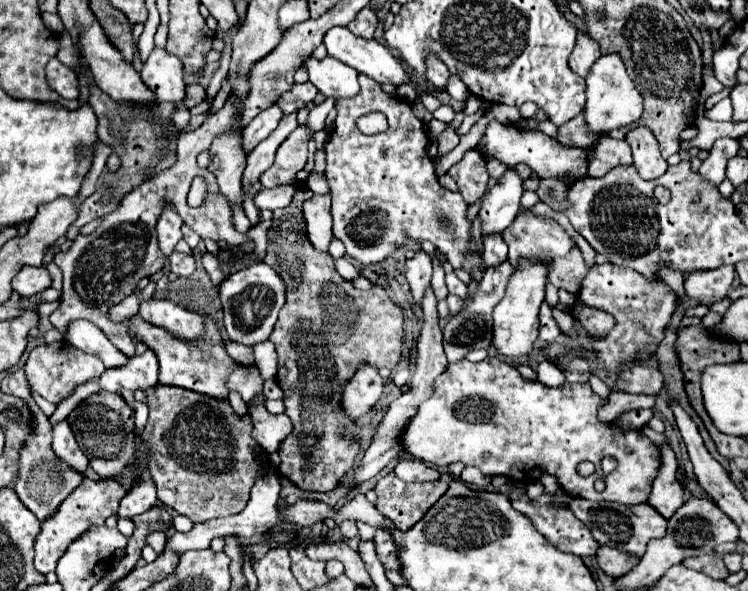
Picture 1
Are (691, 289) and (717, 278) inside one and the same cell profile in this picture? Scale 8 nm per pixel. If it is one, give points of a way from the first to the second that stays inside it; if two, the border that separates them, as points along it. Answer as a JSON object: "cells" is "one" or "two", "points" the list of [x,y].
{"cells":"one","points":[[705,277]]}

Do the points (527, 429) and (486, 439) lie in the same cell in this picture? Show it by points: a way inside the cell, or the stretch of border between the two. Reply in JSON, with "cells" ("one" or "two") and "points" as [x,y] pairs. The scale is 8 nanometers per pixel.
{"cells":"one","points":[[506,436]]}

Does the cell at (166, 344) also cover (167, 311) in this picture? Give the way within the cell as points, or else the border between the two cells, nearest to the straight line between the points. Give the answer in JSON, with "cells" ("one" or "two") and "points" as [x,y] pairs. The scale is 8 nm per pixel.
{"cells":"two","points":[[139,314],[146,323],[161,327],[172,337],[186,343],[198,342],[205,335],[203,316]]}

